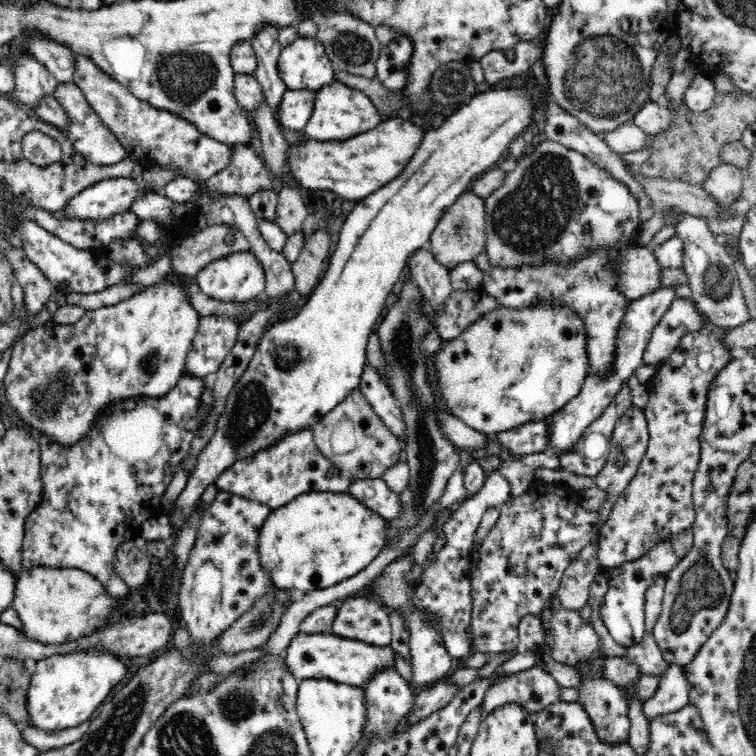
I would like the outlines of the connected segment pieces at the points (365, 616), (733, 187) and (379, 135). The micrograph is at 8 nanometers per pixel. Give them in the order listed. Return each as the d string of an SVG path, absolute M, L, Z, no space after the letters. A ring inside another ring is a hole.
M354 595L337 604L332 632L345 639L371 645L390 645L392 631L389 615L375 600Z
M722 163L716 166L708 180L702 184L718 203L729 205L741 192L743 171L732 163Z
M389 118L381 121L376 128L368 130L368 132L360 133L358 136L348 138L348 140L340 142L316 142L308 138L306 142L302 142L300 146L292 146L288 148L287 170L291 168L296 182L309 189L330 190L336 195L340 195L345 199L360 200L365 196L376 192L388 182L392 182L396 176L400 176L400 172L408 166L408 162L412 160L412 156L418 152L418 148L424 140L425 131L419 125L419 121L414 119L404 120L402 118Z

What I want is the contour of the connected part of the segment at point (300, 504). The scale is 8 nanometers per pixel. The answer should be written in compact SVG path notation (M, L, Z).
M312 492L304 493L296 499L290 500L290 502L284 504L283 507L278 507L271 511L270 516L268 516L264 522L264 526L260 528L258 549L263 568L268 571L268 575L272 577L274 587L293 589L297 593L303 594L314 588L320 588L322 590L330 588L331 586L338 584L342 579L356 576L358 572L362 572L362 570L366 569L374 560L376 560L385 549L386 542L388 542L388 527L386 527L386 520L378 513L368 509L362 501L358 500L358 498L355 498L352 494L348 493Z

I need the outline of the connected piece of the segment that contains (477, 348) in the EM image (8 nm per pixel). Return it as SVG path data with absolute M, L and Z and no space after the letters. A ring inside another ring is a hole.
M538 301L537 303L526 305L523 307L505 307L499 305L496 310L488 312L480 320L467 326L458 337L447 341L439 346L434 357L434 386L440 392L440 402L442 406L451 414L460 418L469 428L474 428L478 432L486 433L487 435L507 432L519 426L522 426L532 421L540 421L546 419L558 410L561 410L580 394L582 386L589 373L590 363L588 363L588 331L584 317L580 313L576 313L576 309L568 307L566 303L554 303L552 301Z

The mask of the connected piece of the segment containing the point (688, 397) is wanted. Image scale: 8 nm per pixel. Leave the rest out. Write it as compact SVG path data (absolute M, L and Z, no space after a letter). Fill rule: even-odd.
M706 320L704 328L696 334L686 334L676 350L657 368L654 376L648 380L649 399L643 408L648 424L648 448L644 458L638 464L638 470L626 486L623 496L597 534L598 559L603 568L614 568L620 564L650 552L649 548L660 539L671 540L679 532L693 526L695 510L693 507L693 478L700 462L700 436L704 426L704 411L707 390L713 376L732 357L730 350L721 346L721 336L725 331Z

